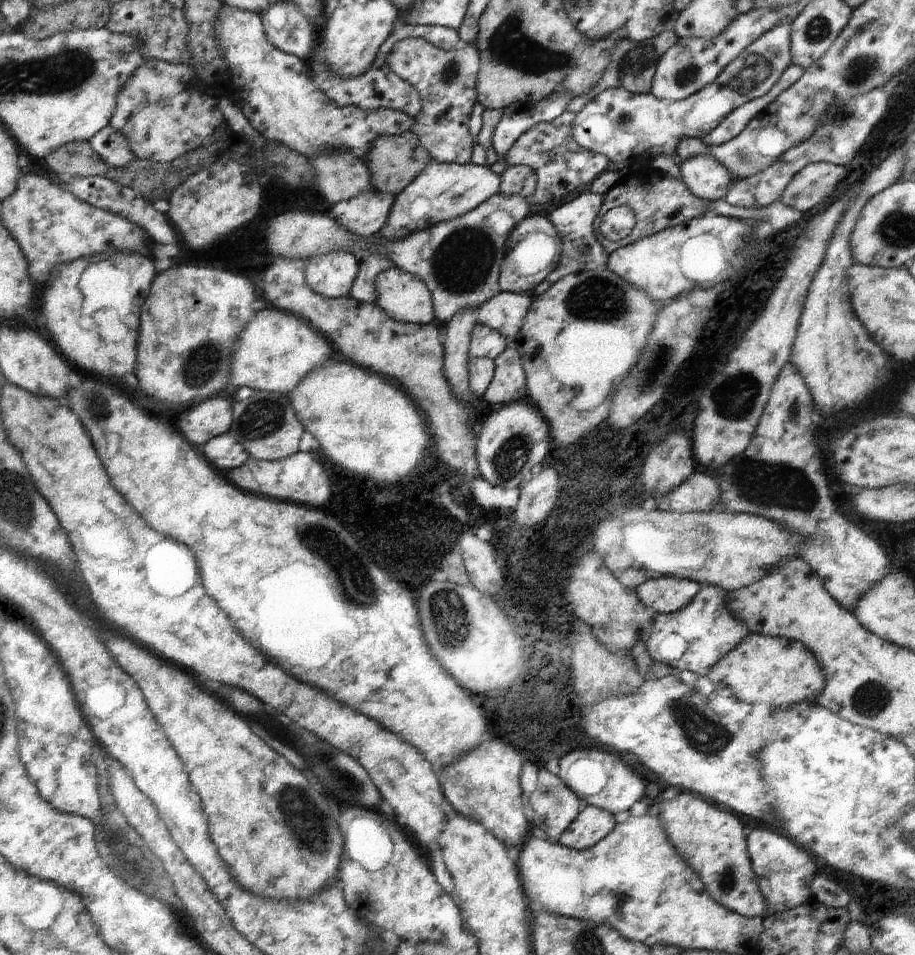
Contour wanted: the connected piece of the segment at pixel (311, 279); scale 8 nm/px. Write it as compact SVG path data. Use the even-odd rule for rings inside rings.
M344 250L318 254L305 261L305 279L312 292L334 299L348 296L359 271L359 261Z

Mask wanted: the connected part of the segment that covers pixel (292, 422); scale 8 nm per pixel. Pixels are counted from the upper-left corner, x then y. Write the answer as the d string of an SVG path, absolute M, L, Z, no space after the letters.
M255 391L247 399L234 402L232 410L232 426L228 434L246 449L250 457L263 461L282 460L299 451L300 437L305 428L300 424L286 395Z

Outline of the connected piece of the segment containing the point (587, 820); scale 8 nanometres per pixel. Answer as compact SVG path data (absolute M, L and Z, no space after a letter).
M587 804L576 820L556 838L556 842L568 848L583 851L604 840L615 826L613 814Z

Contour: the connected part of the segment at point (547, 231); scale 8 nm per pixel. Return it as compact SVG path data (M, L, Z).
M528 215L523 218L508 236L505 259L499 272L498 286L502 292L528 293L546 279L559 264L562 240L556 227L547 216Z

